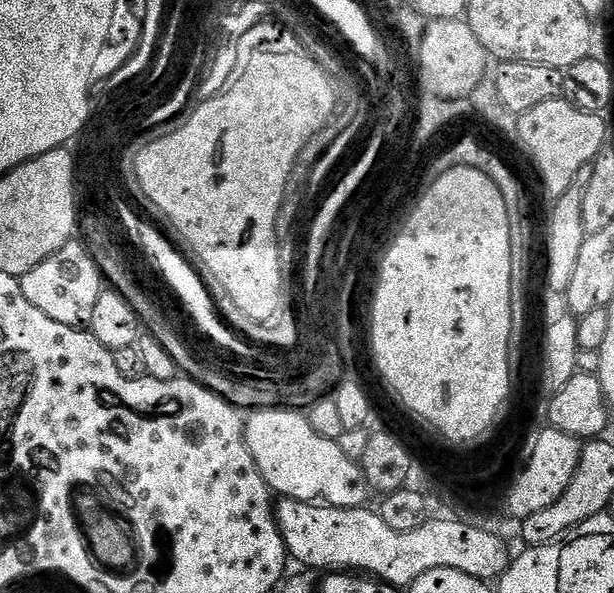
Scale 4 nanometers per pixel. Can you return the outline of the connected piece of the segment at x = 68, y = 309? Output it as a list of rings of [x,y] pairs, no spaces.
[[[70,241],[63,245],[47,261],[39,261],[35,269],[20,276],[23,297],[47,313],[51,321],[59,321],[59,325],[68,327],[88,328],[92,315],[95,314],[95,304],[103,290],[103,271],[98,267],[97,260],[93,258],[92,250],[84,242]]]

